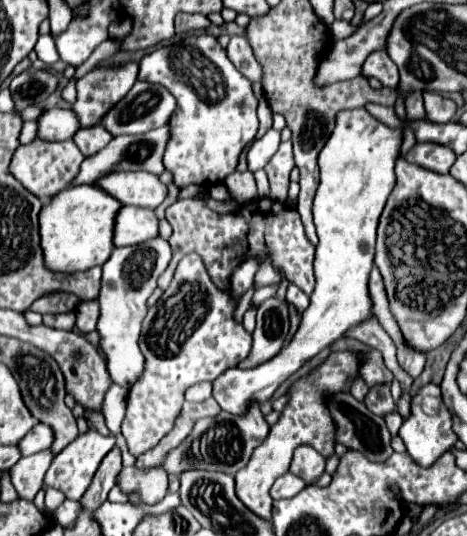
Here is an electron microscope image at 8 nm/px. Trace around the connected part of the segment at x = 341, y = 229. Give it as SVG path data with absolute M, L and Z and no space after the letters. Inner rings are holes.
M364 108L344 110L338 114L336 130L318 156L322 180L314 198L312 212L320 242L316 246L314 258L316 288L310 296L310 306L304 310L302 324L288 348L252 370L232 368L212 382L212 396L222 410L230 414L242 414L250 402L268 400L276 388L306 360L316 356L324 346L342 338L350 326L356 326L360 320L372 316L368 274L374 266L378 218L388 194L396 184L394 162L400 156L400 144L402 132L384 126Z

